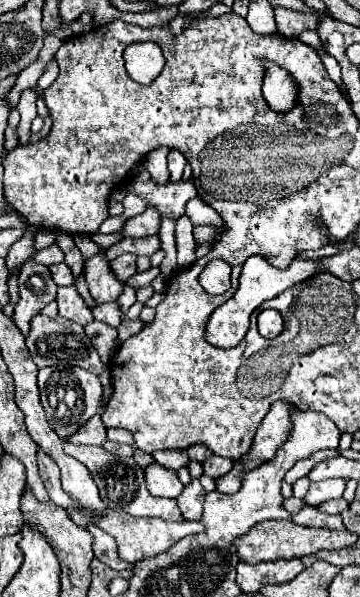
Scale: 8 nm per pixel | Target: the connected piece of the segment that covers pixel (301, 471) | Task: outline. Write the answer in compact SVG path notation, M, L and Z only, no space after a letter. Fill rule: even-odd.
M319 450L319 452L315 452L313 456L309 456L309 458L305 458L305 460L299 460L299 462L285 474L285 482L287 482L287 484L293 484L295 480L307 476L309 470L311 470L315 464L319 464L321 460L327 460L331 458L331 456L337 456L337 450Z

